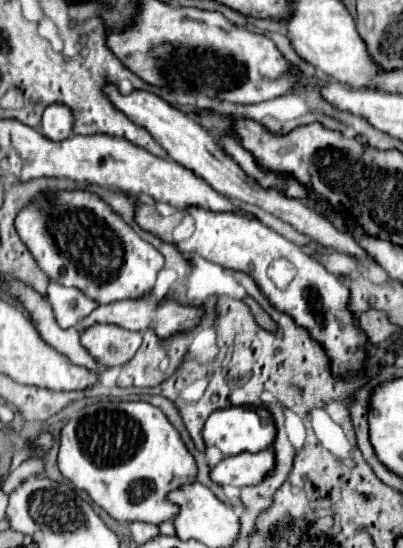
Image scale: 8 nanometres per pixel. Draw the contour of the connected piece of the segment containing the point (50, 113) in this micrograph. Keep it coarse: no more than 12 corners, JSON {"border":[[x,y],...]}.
{"border":[[63,104],[45,108],[39,132],[55,142],[73,134]]}

